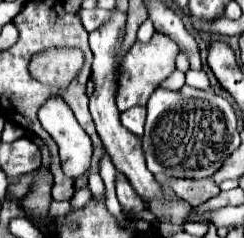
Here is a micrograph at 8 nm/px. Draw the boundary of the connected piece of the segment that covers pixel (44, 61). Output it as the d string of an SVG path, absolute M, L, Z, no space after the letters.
M49 49L41 57L33 57L29 71L45 85L69 85L83 65L83 53L79 49Z

